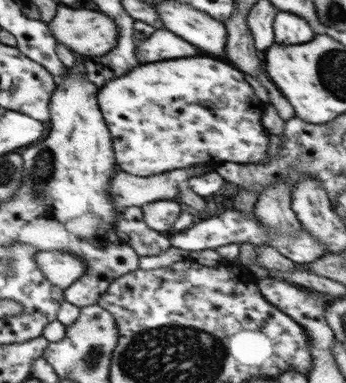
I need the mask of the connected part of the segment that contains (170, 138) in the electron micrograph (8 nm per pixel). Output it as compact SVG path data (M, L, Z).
M202 56L179 57L176 60L162 60L152 63L145 63L144 66L132 68L126 75L108 81L100 91L97 92L97 106L101 113L102 119L106 124L109 135L111 136L112 152L116 170L127 172L132 176L152 176L153 174L165 173L176 169L185 169L194 165L204 165L205 167L216 167L225 162L236 164L250 164L252 162L266 162L267 155L274 153L273 138L268 134L264 127L260 126L260 117L266 106L252 92L249 84L245 82L244 74L236 70L228 62L222 64L223 59L212 60L212 58L202 58Z

